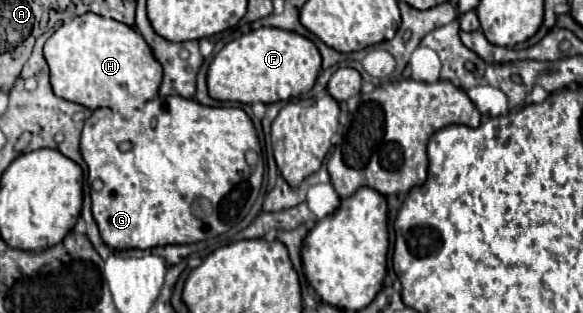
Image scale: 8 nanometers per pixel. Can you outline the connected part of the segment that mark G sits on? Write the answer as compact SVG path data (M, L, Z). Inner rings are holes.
M180 95L154 97L134 121L112 115L104 107L96 109L84 123L80 149L88 165L88 181L102 181L102 189L92 191L92 213L104 243L116 251L182 245L216 237L248 215L264 177L258 133L244 109L206 107L196 99L182 99ZM124 141L132 141L134 147L120 151Z

